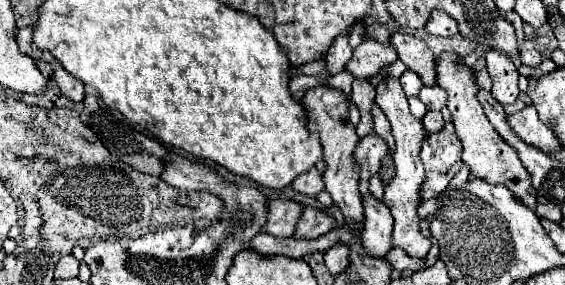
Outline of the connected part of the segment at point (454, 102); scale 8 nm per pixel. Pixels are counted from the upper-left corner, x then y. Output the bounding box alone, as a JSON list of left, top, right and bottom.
[436,51,536,209]

